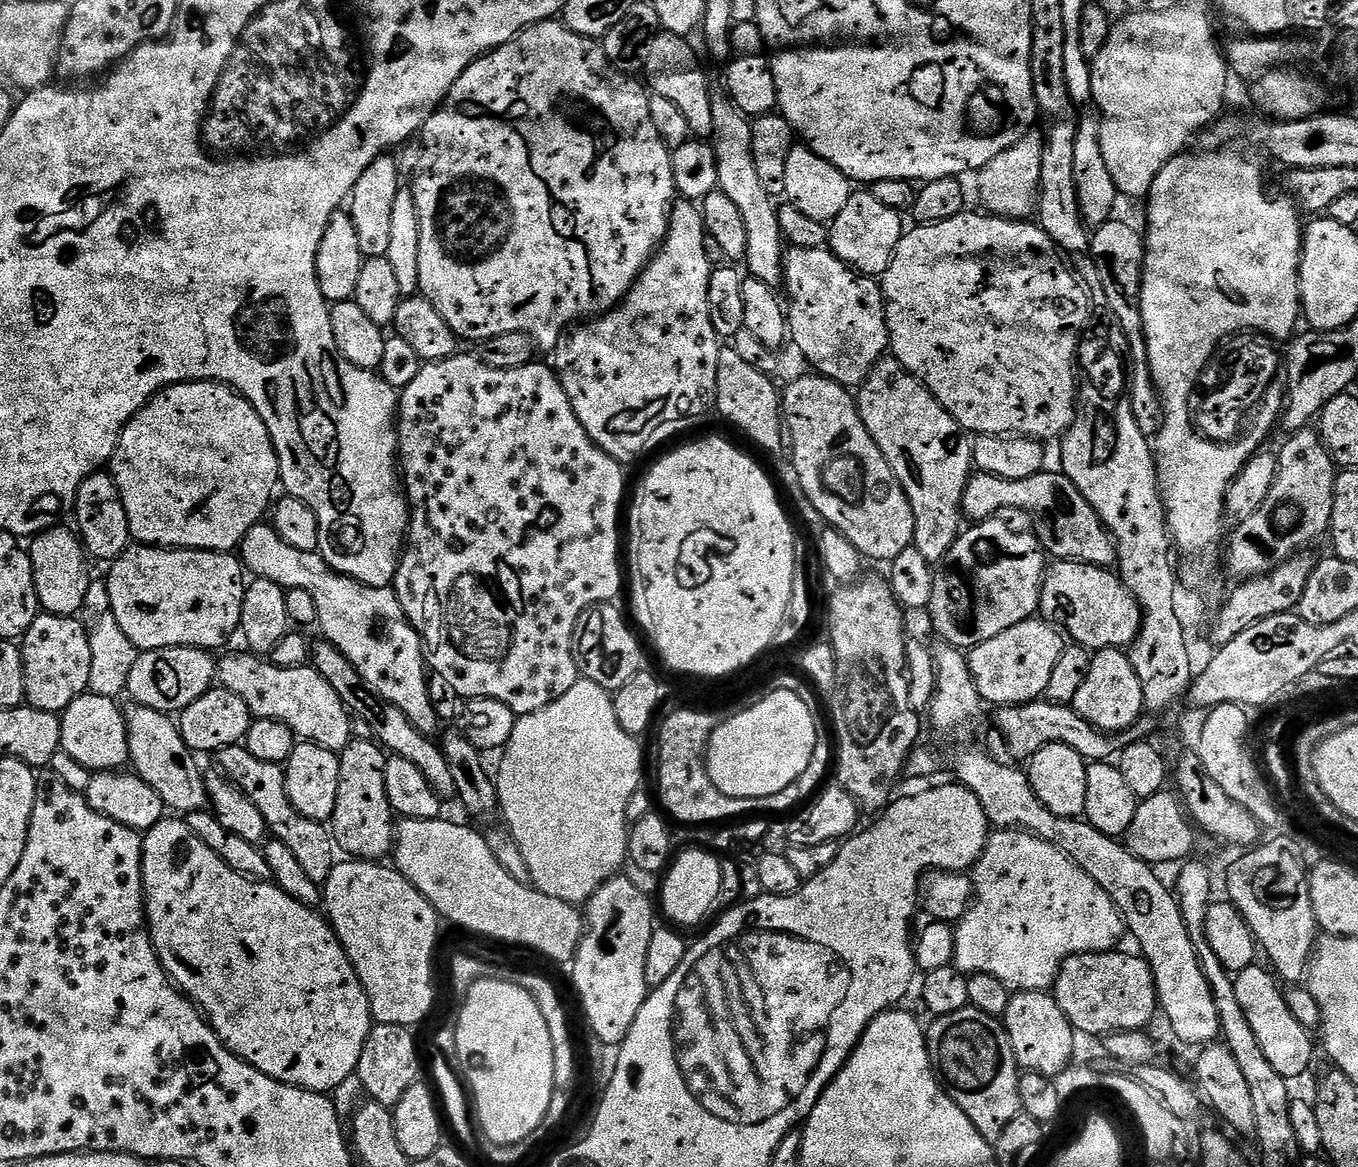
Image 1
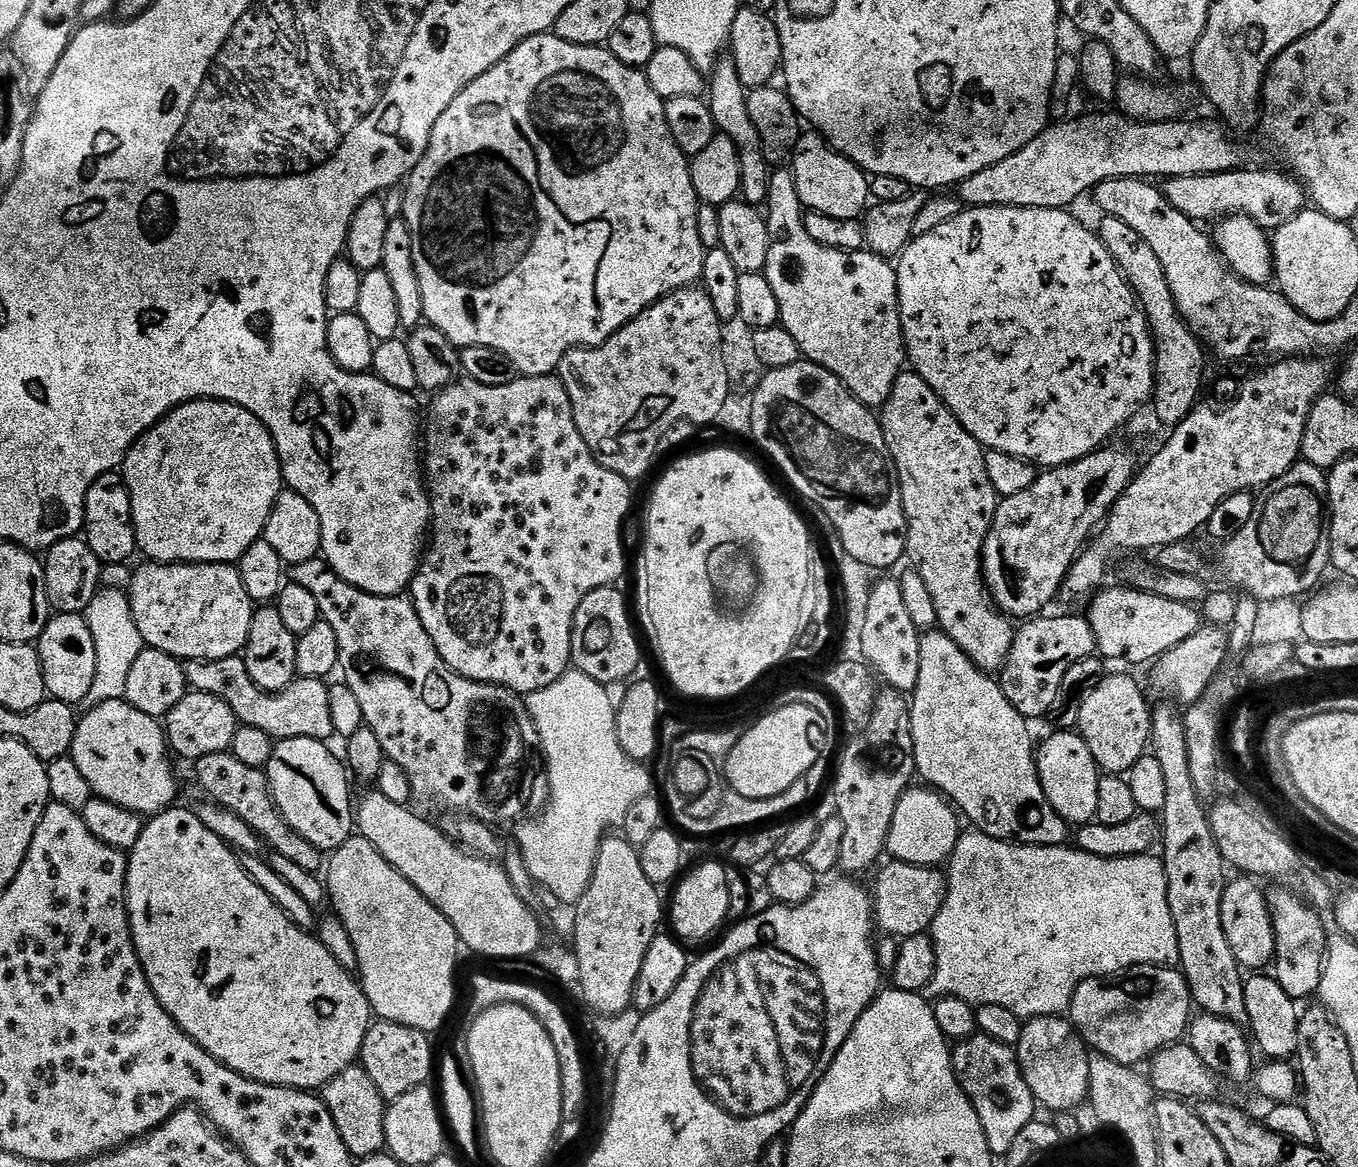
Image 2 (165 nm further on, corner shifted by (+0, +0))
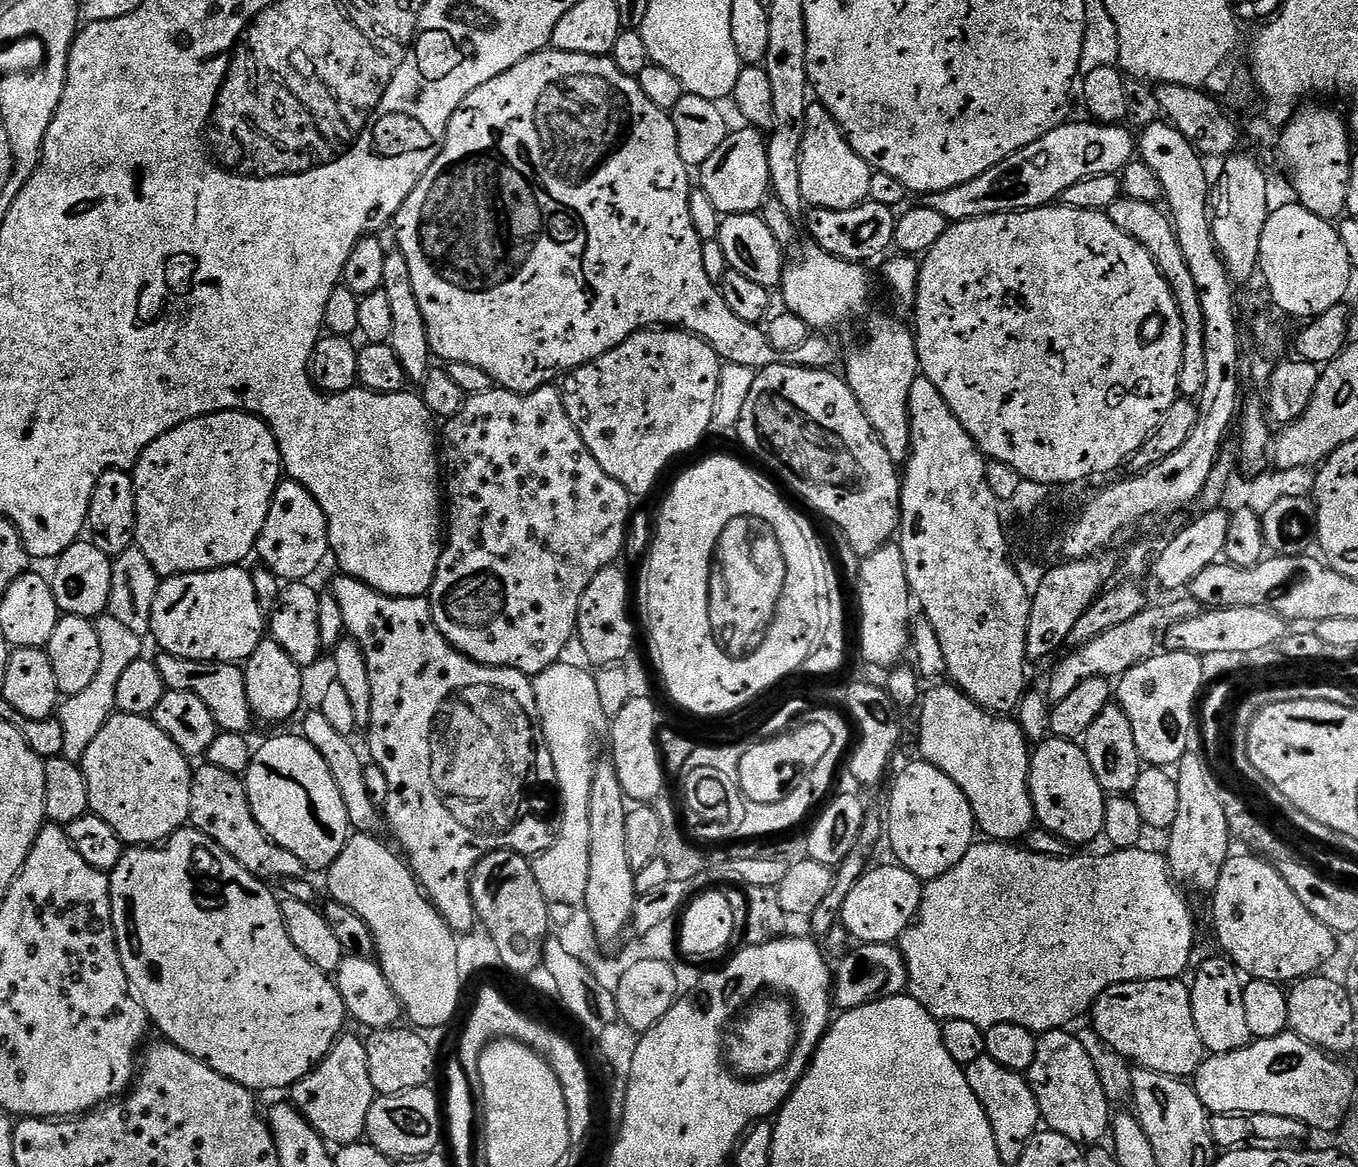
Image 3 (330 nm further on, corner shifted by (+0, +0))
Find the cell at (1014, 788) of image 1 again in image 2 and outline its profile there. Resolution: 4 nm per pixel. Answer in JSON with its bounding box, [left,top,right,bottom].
[909,629,1070,846]

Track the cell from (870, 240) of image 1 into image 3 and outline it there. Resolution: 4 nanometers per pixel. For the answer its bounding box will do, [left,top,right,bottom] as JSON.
[923,122,1138,222]

